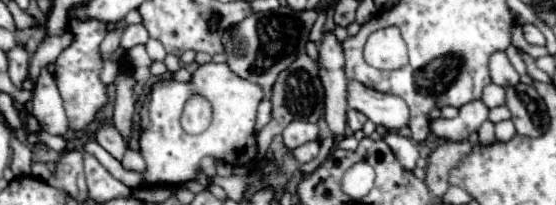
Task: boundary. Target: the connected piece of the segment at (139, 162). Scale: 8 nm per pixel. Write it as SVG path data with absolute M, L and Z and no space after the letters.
M127 149L125 155L123 155L123 165L125 169L131 169L131 171L143 171L145 169L145 163L143 163L143 157L133 151L133 149Z

